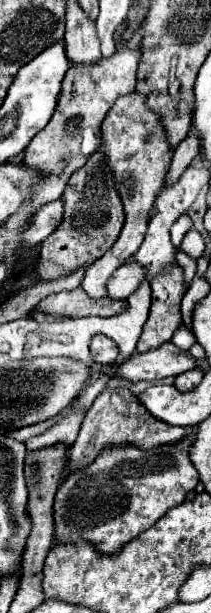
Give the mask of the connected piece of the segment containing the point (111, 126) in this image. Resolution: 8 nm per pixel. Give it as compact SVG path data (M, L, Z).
M130 93L120 97L112 109L108 111L104 123L102 123L102 145L106 147L106 157L112 167L112 173L116 177L116 187L120 193L120 199L124 203L126 221L120 231L120 237L112 245L112 249L102 255L102 259L94 261L84 279L82 289L92 299L102 299L108 295L106 283L110 275L128 259L132 257L138 247L142 245L146 225L150 219L150 209L158 197L158 193L164 187L164 173L168 171L168 163L172 157L172 151L168 147L168 141L164 139L160 117L156 113L150 113L150 109L144 107L144 97L140 93Z

